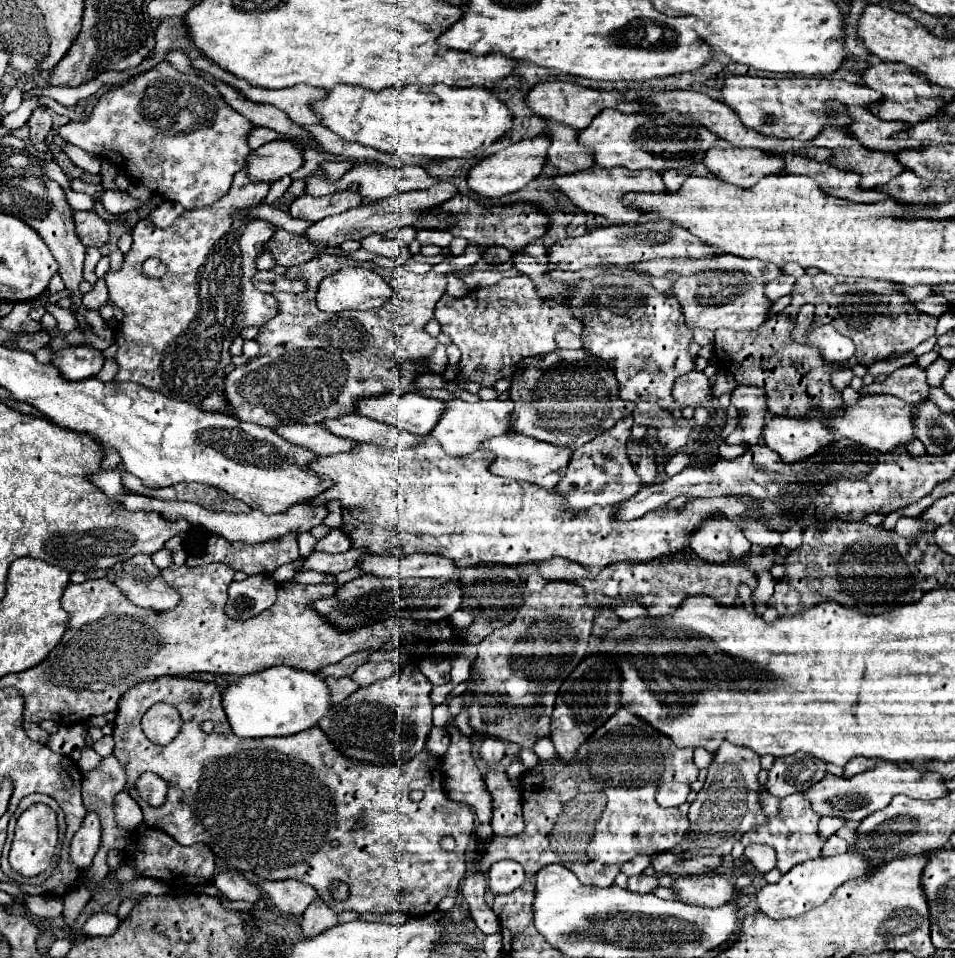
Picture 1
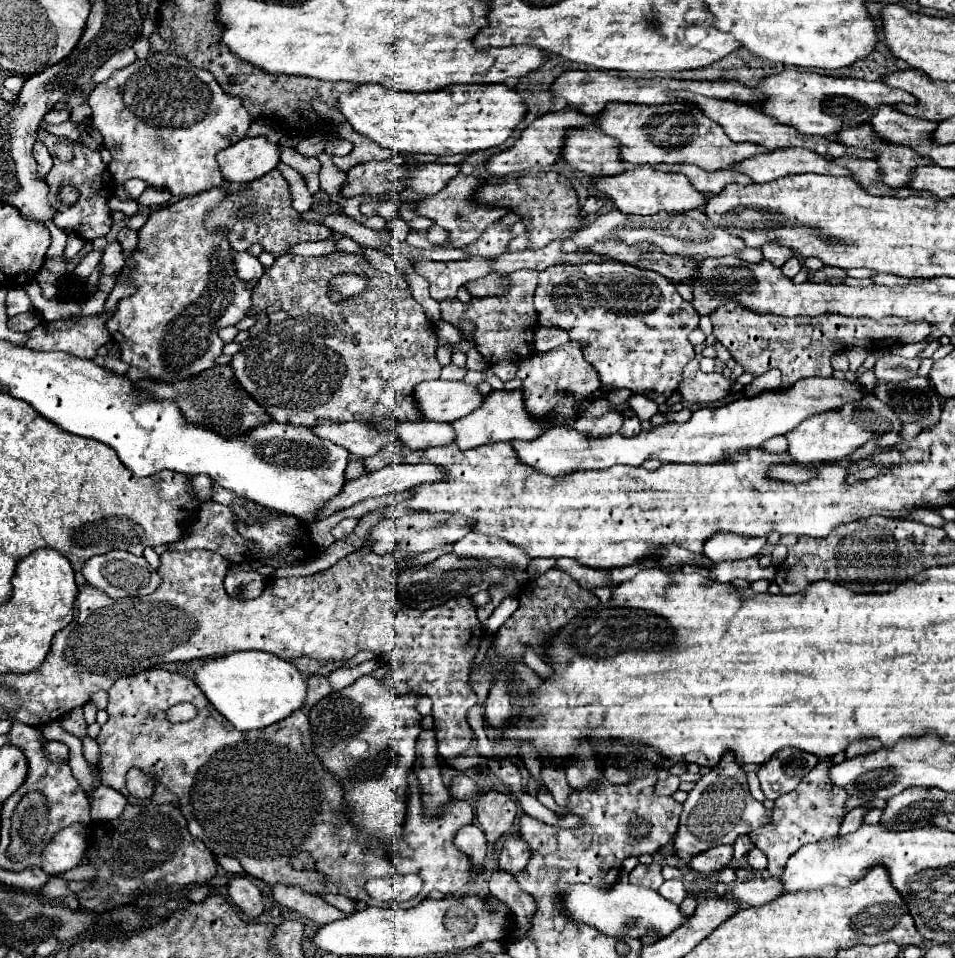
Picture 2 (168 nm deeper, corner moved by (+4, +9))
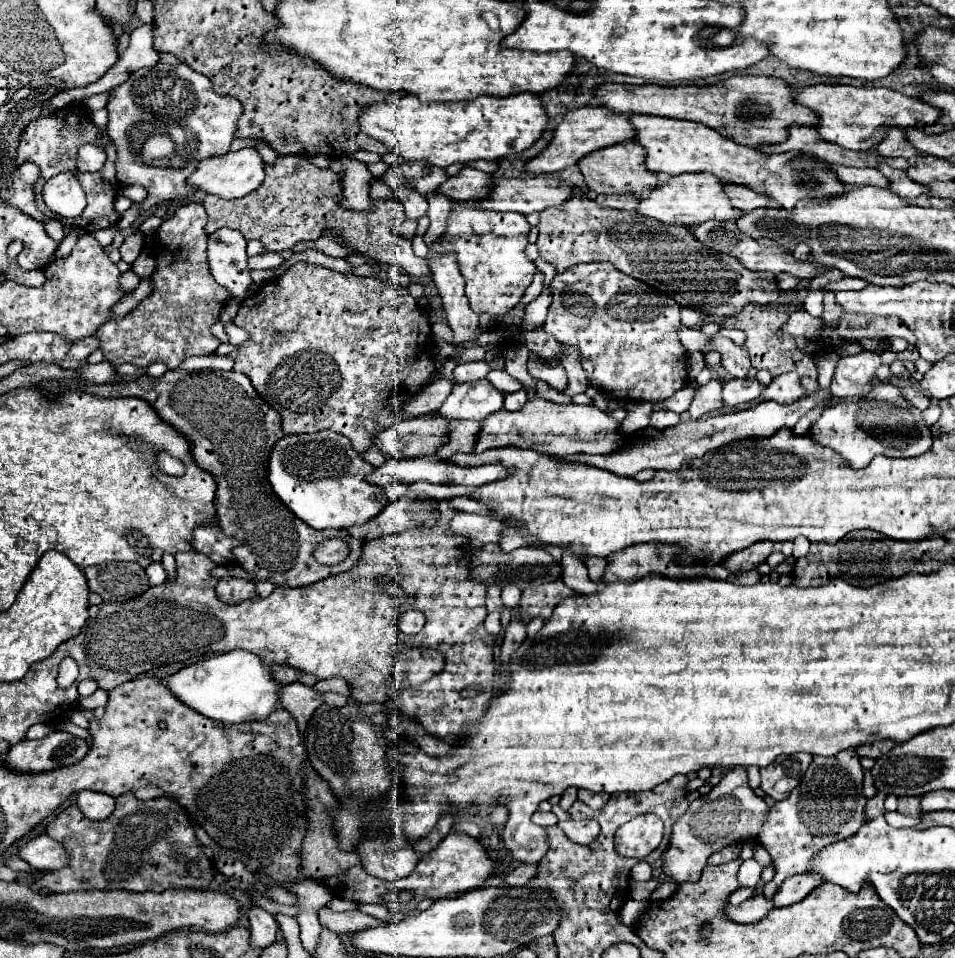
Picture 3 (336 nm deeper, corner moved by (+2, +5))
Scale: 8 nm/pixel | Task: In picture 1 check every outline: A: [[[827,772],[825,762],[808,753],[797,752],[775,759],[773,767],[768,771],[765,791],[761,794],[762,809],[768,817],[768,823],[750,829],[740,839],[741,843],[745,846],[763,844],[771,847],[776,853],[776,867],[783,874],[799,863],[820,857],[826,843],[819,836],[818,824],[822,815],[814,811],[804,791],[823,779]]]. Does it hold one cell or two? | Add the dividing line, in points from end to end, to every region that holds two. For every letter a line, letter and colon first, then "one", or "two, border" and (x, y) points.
A: two, border (765, 790), (781, 797), (793, 792), (803, 792)

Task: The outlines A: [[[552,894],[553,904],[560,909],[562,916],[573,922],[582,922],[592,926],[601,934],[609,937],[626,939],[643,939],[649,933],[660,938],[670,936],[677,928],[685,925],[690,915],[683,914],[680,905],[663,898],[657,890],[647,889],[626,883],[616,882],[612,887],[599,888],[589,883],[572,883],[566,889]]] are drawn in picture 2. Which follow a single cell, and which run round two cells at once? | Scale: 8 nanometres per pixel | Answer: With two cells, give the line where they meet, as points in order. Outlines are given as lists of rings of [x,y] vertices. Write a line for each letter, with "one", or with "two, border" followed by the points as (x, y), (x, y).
A: one

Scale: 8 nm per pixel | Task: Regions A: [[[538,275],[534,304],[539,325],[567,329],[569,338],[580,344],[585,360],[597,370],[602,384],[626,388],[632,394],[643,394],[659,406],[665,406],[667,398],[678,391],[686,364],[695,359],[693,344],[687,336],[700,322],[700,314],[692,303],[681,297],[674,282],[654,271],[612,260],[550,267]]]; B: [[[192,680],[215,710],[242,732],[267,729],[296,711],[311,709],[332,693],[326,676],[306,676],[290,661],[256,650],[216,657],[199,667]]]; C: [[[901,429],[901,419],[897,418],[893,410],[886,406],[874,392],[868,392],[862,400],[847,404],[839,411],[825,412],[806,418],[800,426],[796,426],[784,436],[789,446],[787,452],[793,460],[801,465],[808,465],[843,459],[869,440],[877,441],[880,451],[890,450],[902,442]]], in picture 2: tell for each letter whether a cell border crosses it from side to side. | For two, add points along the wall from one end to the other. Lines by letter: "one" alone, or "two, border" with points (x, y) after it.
A: one
B: two, border (308, 676), (307, 692), (304, 708)
C: one

